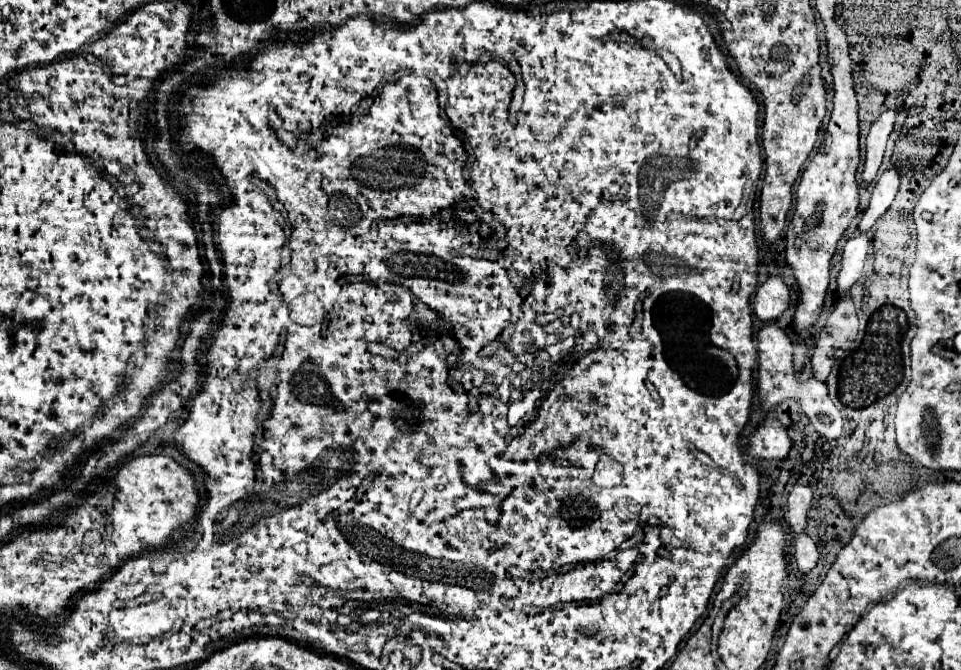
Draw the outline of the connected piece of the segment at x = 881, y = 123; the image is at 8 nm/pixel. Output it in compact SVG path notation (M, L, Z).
M885 111L871 125L871 131L867 135L867 159L863 163L863 181L873 181L873 177L877 175L889 135L893 133L895 127L895 119L897 119L897 111Z

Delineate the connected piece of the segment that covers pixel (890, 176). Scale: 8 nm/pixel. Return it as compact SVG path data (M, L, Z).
M889 169L881 175L877 187L873 189L873 195L871 195L871 205L869 209L865 211L861 223L859 223L859 231L869 231L875 221L891 207L897 191L899 191L899 185L901 185L901 179L899 179L899 169Z

